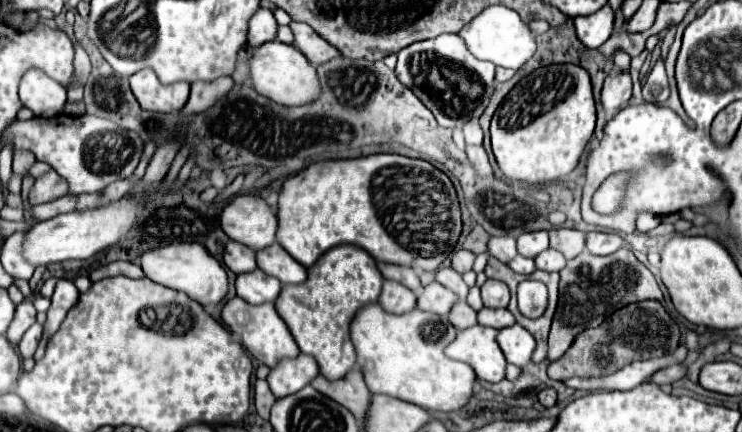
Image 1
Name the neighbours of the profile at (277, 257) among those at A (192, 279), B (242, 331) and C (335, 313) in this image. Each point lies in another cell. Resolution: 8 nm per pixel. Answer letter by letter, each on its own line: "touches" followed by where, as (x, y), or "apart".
A: apart
B: apart
C: touches (299, 283)

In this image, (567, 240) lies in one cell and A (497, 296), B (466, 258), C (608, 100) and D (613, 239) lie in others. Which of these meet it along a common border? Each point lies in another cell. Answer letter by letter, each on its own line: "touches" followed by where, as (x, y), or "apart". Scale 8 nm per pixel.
A: apart
B: apart
C: apart
D: touches (585, 241)

